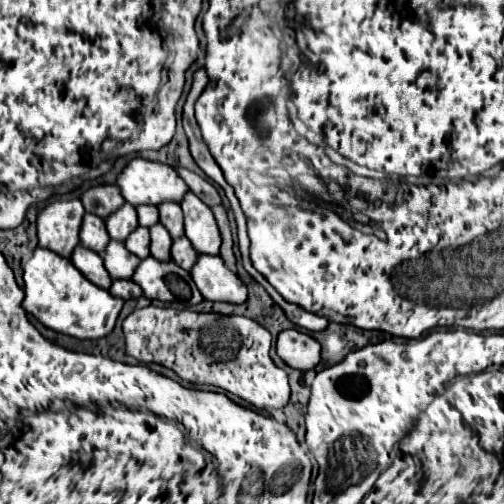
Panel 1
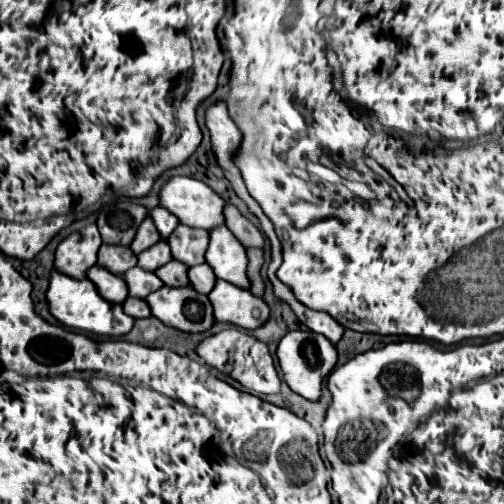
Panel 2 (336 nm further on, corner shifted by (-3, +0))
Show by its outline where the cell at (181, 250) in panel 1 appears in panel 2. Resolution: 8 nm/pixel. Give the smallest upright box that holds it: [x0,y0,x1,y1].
[189,264,217,294]

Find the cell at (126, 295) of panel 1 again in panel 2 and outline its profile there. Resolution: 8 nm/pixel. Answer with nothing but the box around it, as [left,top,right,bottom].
[123,298,151,318]

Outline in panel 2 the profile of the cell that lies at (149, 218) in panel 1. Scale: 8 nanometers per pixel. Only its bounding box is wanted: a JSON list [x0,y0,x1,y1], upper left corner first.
[149,206,179,238]

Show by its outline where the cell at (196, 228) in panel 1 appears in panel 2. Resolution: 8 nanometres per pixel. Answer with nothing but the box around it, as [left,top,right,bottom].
[207,226,249,288]

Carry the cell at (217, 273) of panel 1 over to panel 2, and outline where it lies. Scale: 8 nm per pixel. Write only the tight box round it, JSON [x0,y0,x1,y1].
[209,280,269,330]

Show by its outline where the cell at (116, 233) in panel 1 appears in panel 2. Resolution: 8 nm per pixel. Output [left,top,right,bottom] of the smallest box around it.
[131,216,163,254]

